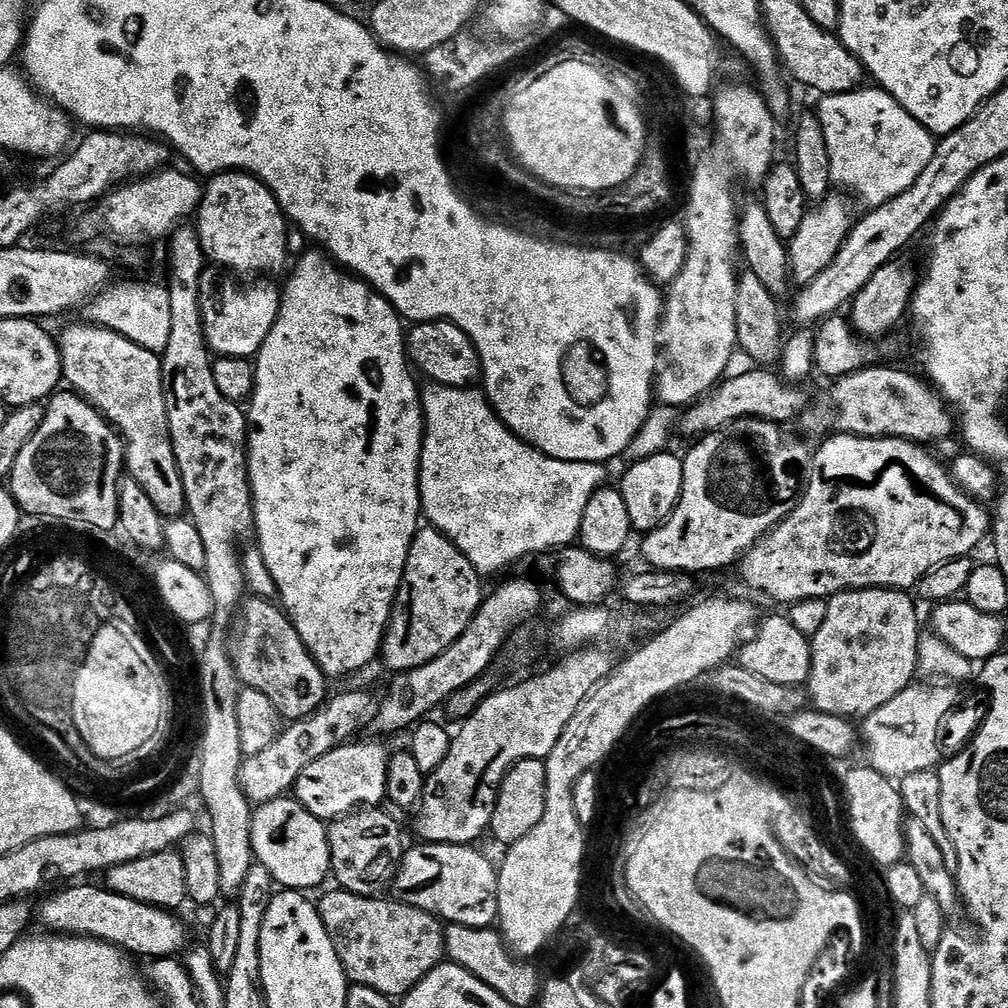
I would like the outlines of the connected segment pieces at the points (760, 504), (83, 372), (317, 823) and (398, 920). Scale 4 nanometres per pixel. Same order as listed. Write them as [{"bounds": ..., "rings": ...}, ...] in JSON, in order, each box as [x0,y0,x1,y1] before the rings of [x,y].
[{"bounds":[640,416,810,572],"rings":[[[748,416],[744,420],[730,422],[725,428],[719,428],[717,432],[709,432],[706,436],[701,436],[695,441],[696,444],[688,453],[683,453],[684,473],[682,474],[682,486],[680,487],[680,499],[676,501],[676,508],[670,514],[670,518],[665,520],[659,528],[653,528],[651,532],[643,537],[644,545],[640,552],[644,555],[644,560],[649,569],[670,570],[671,572],[716,572],[719,568],[728,568],[737,563],[740,557],[748,549],[753,548],[767,532],[772,531],[777,524],[780,524],[792,512],[800,499],[801,491],[806,483],[806,473],[810,463],[810,448],[807,448],[800,440],[791,440],[784,433],[785,429],[772,420],[760,420],[755,416]]]},{"bounds":[58,322,186,517],"rings":[[[87,322],[70,325],[61,336],[58,336],[58,347],[64,371],[63,383],[86,403],[93,404],[108,419],[108,423],[118,429],[124,442],[127,475],[132,475],[129,477],[138,485],[143,496],[153,504],[161,517],[184,516],[186,494],[168,425],[168,411],[164,397],[164,365],[161,357],[130,342],[130,338],[122,338],[122,334],[114,330],[100,328],[97,324]]]},{"bounds":[249,798,332,890],"rings":[[[294,798],[270,800],[252,813],[249,825],[255,863],[266,866],[273,881],[284,890],[309,890],[329,879],[332,859],[325,821],[310,814]]]},{"bounds":[318,890,445,998],"rings":[[[335,890],[318,900],[320,917],[340,955],[344,972],[353,985],[378,990],[389,998],[403,998],[430,970],[445,959],[444,928],[441,921],[430,913],[406,905],[396,898],[380,900],[371,896],[359,896],[353,892]]]}]

